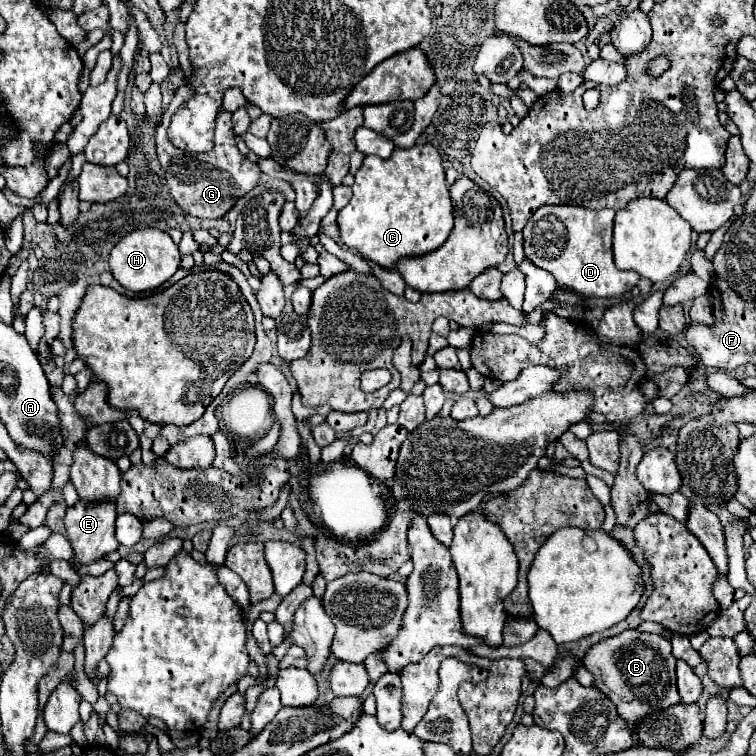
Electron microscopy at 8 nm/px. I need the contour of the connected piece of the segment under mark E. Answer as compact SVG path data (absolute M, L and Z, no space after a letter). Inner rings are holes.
M78 500L74 506L68 506L66 510L66 530L68 530L68 540L74 548L74 562L76 564L90 564L94 560L100 560L104 554L118 550L120 542L114 536L114 522L116 522L116 504L114 500L106 502L82 502Z

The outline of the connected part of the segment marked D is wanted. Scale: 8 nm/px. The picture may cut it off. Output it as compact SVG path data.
M540 206L524 226L524 252L538 268L548 270L560 286L582 296L612 298L630 292L640 276L616 268L612 260L612 226L616 212L612 208L586 210L582 206Z

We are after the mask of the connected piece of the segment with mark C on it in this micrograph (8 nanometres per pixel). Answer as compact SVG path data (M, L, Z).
M430 144L396 148L388 160L366 156L354 174L352 190L352 200L338 214L340 236L346 246L384 268L392 268L404 256L432 252L452 230L454 218L442 158Z

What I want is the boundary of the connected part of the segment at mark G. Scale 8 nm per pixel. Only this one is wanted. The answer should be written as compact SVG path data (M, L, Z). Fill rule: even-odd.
M184 84L176 90L174 100L164 110L162 122L156 128L156 152L162 164L162 172L168 182L170 194L178 202L178 206L196 218L220 218L234 206L234 202L240 196L244 196L258 184L260 170L254 162L250 162L244 154L240 154L236 146L236 134L232 130L232 114L224 108L220 108L216 116L216 140L212 150L194 154L194 152L184 152L170 142L168 138L170 120L174 112L178 110L180 100L190 100L192 96L196 96L196 90L190 84Z

